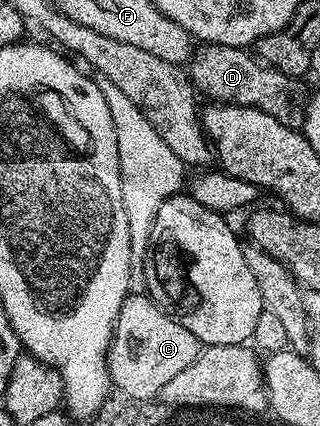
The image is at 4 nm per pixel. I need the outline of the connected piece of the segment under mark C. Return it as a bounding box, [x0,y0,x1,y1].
[107,294,203,402]

